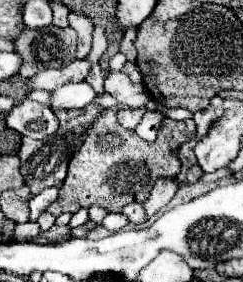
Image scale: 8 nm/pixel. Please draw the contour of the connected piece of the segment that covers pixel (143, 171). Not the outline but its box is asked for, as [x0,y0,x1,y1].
[45,108,195,216]

